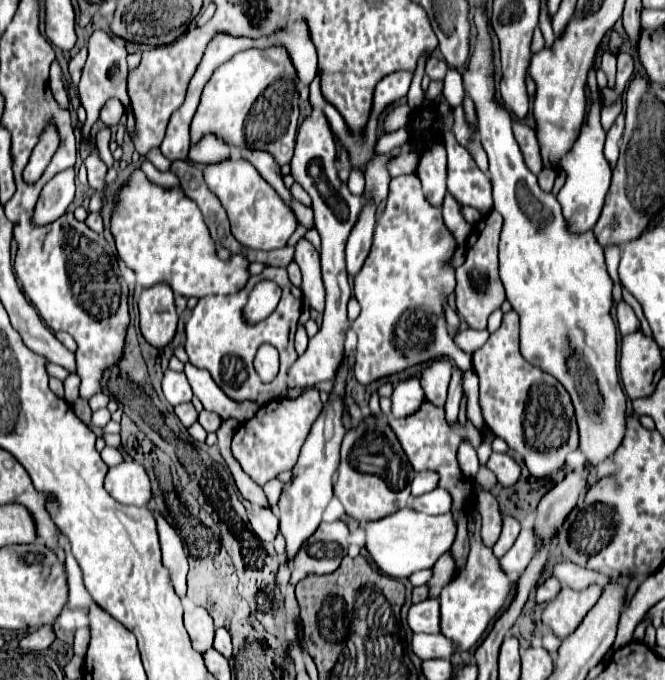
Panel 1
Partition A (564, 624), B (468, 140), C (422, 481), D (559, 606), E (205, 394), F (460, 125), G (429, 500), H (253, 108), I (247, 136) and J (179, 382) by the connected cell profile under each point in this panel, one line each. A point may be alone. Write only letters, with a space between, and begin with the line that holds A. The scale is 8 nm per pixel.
A D
B F
C
E
G
H I
J

